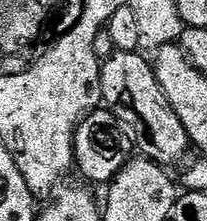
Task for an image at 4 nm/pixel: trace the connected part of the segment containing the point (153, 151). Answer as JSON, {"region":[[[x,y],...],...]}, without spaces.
{"region":[[[113,52],[112,58],[103,62],[100,67],[100,95],[103,108],[108,109],[118,119],[118,123],[128,134],[129,142],[137,145],[139,152],[157,165],[172,167],[175,161],[180,161],[190,150],[190,142],[186,135],[186,127],[182,127],[182,119],[174,115],[174,107],[166,99],[162,87],[156,78],[156,70],[153,62],[148,61],[139,52],[121,53]]]}

